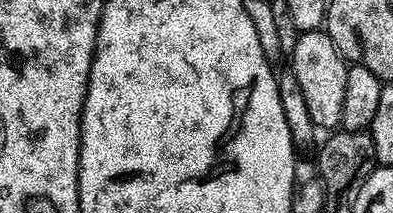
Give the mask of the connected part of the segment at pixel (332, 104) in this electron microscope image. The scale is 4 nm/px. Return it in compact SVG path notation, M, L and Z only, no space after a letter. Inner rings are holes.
M325 29L299 33L296 48L288 56L288 66L294 71L296 81L304 92L304 101L308 103L308 116L312 116L315 127L319 131L326 130L325 132L341 127L348 63L336 48L336 44L332 44Z

